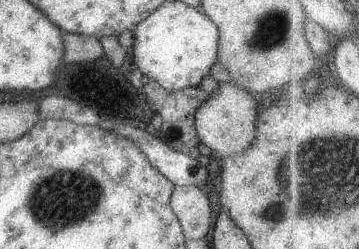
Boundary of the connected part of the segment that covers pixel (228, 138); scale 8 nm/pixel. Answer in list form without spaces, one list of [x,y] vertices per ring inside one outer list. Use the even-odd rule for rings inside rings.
[[[219,82],[207,100],[199,105],[194,117],[194,127],[198,142],[211,150],[212,156],[223,158],[249,147],[255,136],[256,113],[262,99],[256,95],[239,89],[233,82]]]

